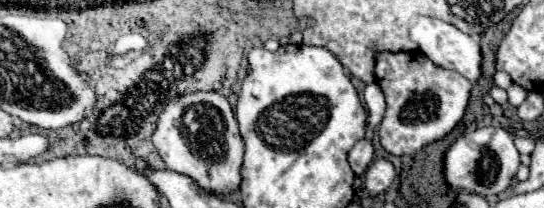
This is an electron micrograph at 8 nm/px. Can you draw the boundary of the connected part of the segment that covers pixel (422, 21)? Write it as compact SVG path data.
M421 16L421 18L417 18L415 26L411 28L411 40L417 42L419 50L431 62L435 62L437 66L455 70L455 72L459 72L461 76L465 76L471 82L475 82L481 76L481 50L479 50L479 44L469 34L455 28L453 24L447 24L447 22L437 20L437 18Z

